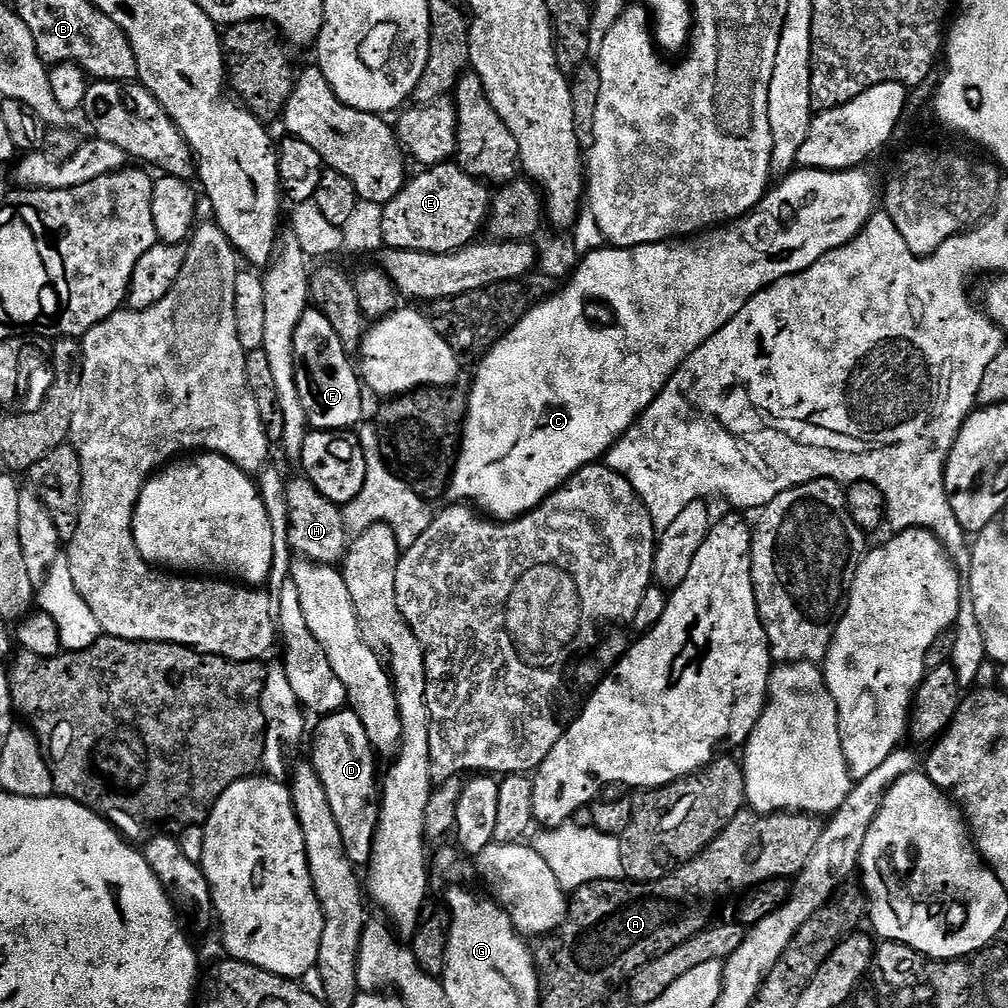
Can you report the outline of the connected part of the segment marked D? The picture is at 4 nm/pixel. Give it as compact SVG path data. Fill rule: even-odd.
M351 710L329 712L319 717L320 725L316 728L316 737L312 740L312 760L310 767L317 772L325 787L326 797L329 798L330 810L333 811L334 819L338 822L341 830L342 842L350 862L357 866L367 865L372 858L372 847L380 821L380 798L382 795L381 785L378 783L378 772L376 776L376 759L378 753L373 748L370 738L366 734L366 726L362 726L362 718Z

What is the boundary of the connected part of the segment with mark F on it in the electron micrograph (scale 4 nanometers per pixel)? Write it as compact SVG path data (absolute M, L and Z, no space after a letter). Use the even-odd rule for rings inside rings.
M305 312L294 334L296 355L296 381L302 406L313 429L355 429L364 412L364 400L360 397L362 380L350 361L350 354L342 346L342 338L334 334L334 326L321 312Z

